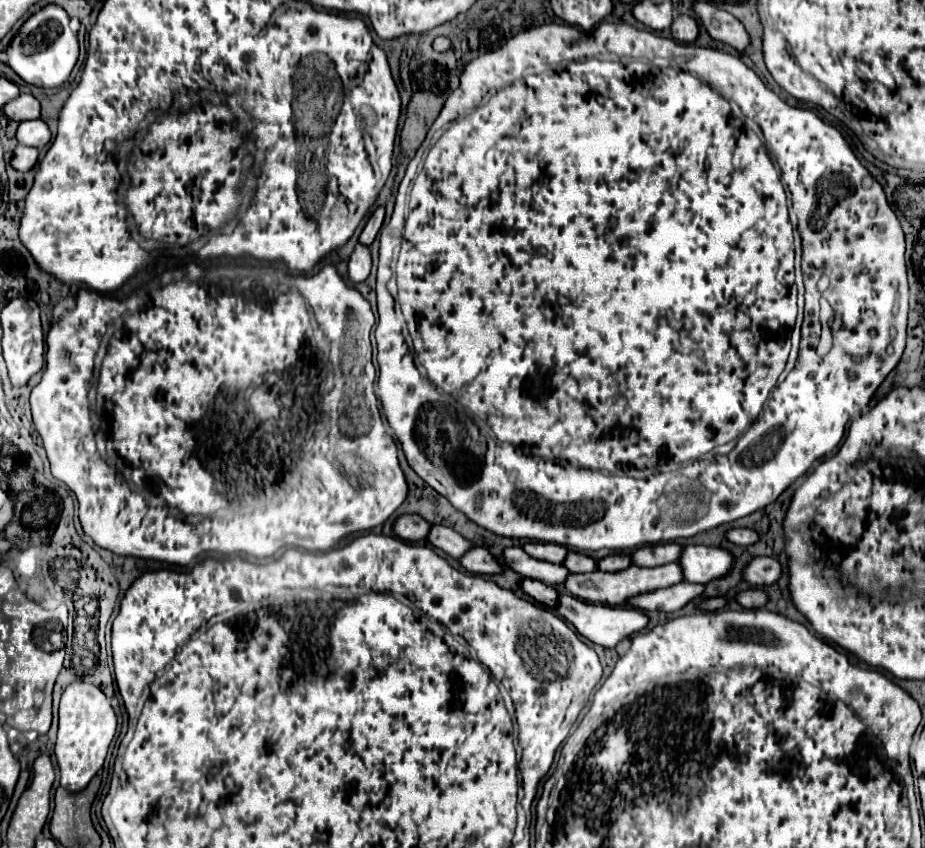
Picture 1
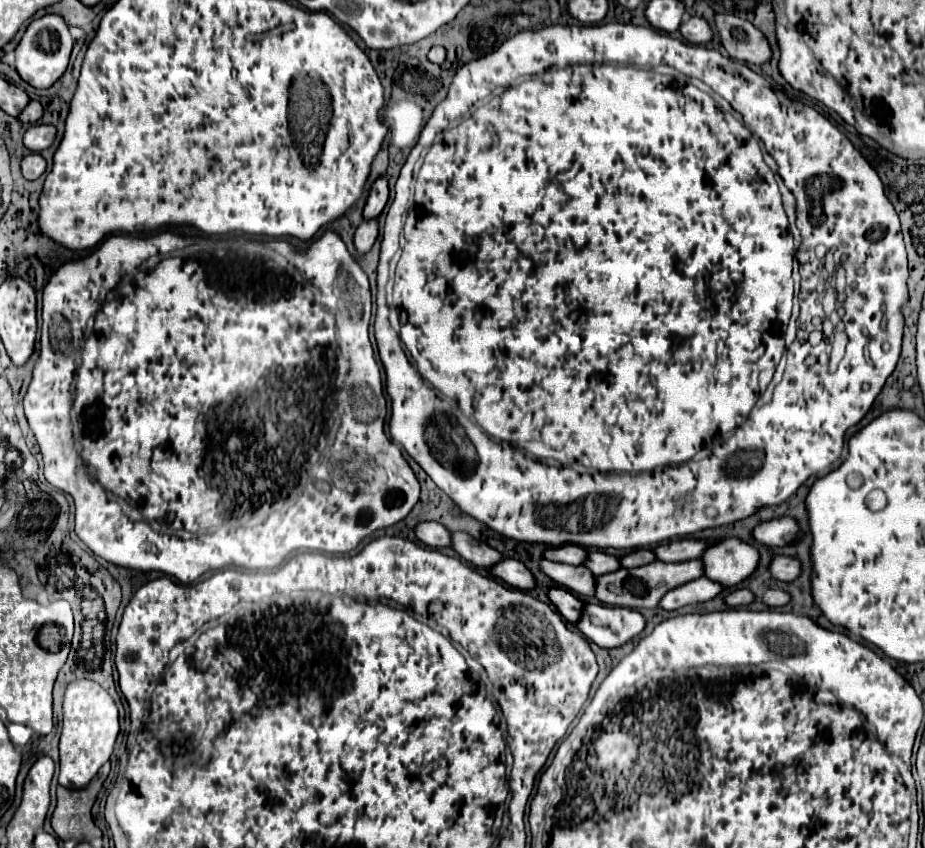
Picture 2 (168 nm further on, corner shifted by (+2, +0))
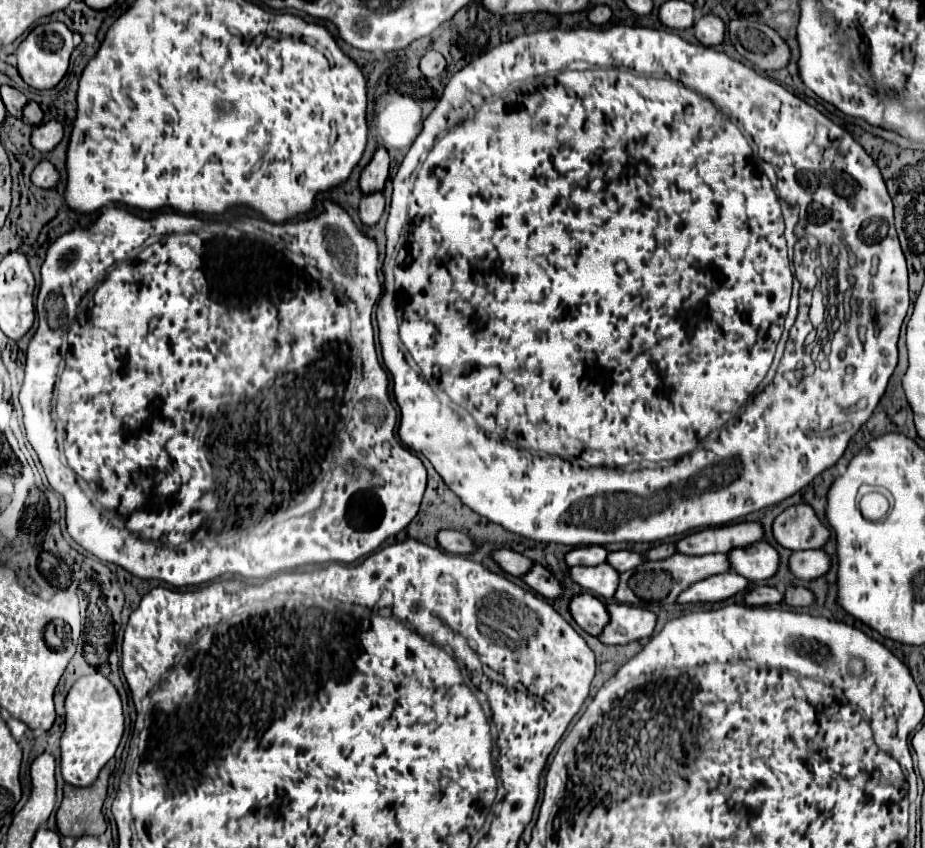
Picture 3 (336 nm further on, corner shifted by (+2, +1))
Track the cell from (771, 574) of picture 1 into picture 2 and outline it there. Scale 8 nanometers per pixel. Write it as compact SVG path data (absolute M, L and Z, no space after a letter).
M780 555L780 557L772 559L770 573L780 581L794 581L802 573L802 565L800 565L800 561L796 557Z

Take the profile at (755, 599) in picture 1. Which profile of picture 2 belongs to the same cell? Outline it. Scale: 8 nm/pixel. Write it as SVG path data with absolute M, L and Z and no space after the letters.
M768 589L764 595L762 595L762 601L768 605L768 607L782 607L782 605L788 605L790 603L790 593L782 591L782 589Z

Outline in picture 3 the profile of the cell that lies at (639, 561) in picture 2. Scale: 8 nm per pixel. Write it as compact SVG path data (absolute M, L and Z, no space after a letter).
M658 544L658 546L650 548L650 550L646 550L644 552L644 558L646 560L662 560L662 558L668 558L674 552L676 552L674 550L674 544Z

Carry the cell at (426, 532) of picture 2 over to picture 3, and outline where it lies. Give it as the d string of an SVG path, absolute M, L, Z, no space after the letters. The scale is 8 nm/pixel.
M440 530L436 534L436 540L438 540L440 548L450 554L470 554L474 550L472 540L456 530Z

